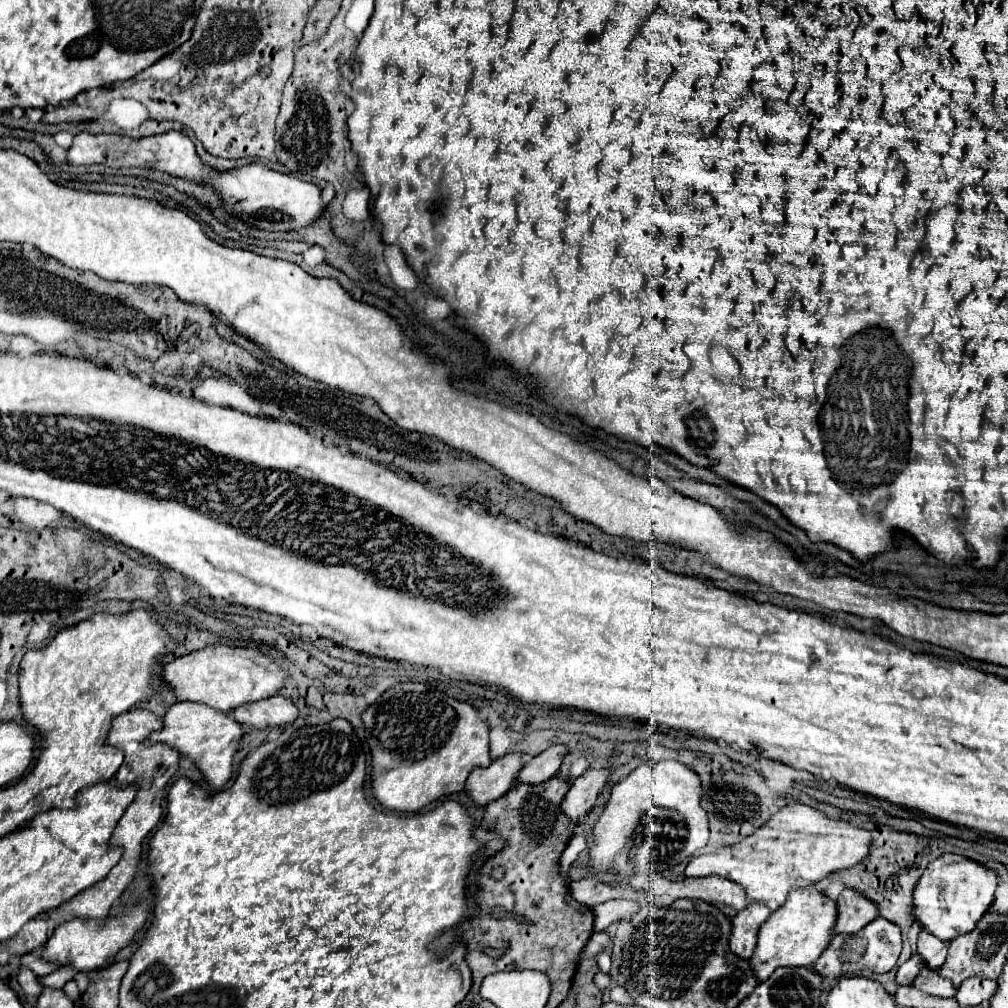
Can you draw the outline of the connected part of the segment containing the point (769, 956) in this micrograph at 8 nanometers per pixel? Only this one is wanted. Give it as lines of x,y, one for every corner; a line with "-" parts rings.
816,886
794,888
788,900
760,926
758,946
750,958
750,966
756,970
762,982
780,966
812,966
828,948
834,936
836,920
836,900
826,896

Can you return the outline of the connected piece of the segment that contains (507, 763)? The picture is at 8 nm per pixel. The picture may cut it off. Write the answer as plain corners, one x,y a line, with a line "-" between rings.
506,754
492,760
486,768
474,768
466,780
466,790
476,804
488,804
502,794
506,794
518,778
518,772
524,766
526,754

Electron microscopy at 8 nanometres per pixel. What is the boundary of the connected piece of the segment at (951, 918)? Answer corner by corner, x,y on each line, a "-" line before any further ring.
942,854
926,866
920,882
916,884
914,918
922,924
922,928
932,932
940,940
948,942
960,934
970,932
976,926
976,922
994,902
996,886
996,872
980,864
978,860
958,854

